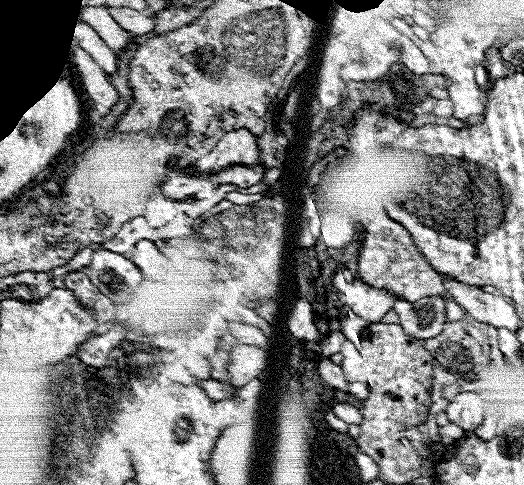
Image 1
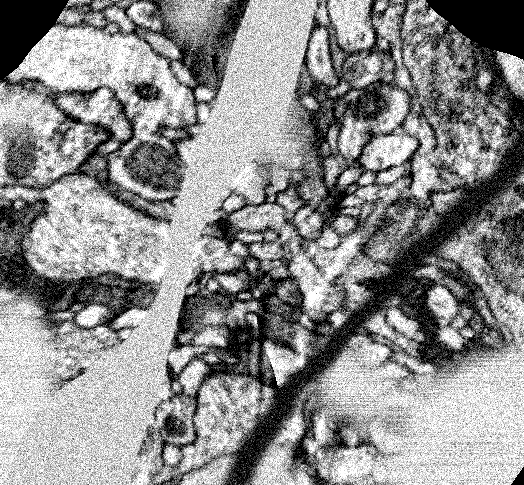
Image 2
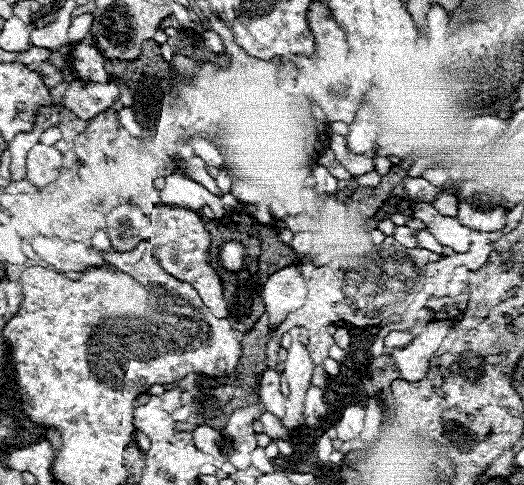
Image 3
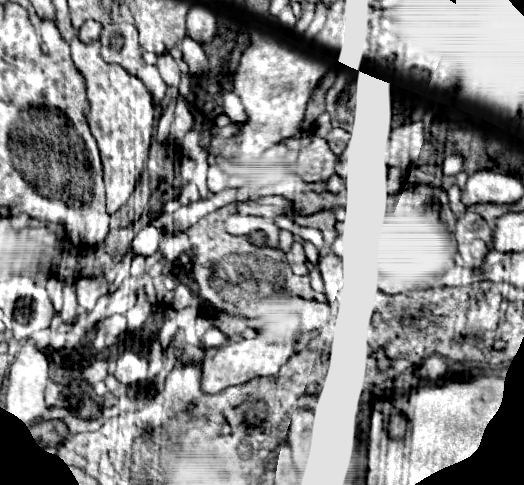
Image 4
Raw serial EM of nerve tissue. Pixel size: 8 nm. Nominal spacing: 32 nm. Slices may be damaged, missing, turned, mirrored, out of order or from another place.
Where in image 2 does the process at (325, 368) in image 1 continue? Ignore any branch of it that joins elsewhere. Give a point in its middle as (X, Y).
(134, 318)

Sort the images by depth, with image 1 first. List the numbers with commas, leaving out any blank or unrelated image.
1, 3, 2, 4

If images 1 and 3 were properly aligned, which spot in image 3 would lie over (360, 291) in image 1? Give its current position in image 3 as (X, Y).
(193, 203)

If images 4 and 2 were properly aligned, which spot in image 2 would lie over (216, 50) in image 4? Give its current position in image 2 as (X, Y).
(118, 302)

